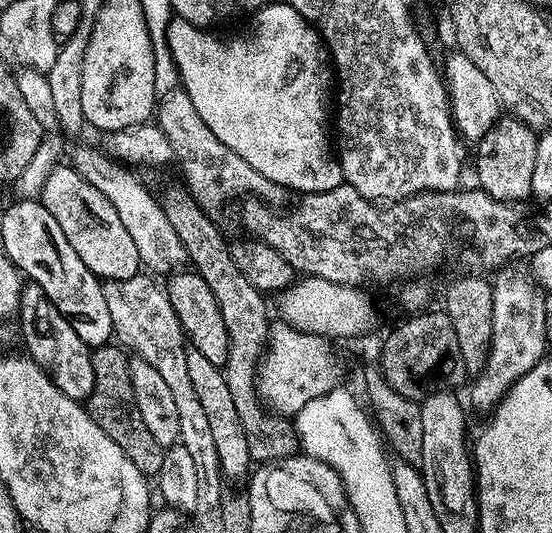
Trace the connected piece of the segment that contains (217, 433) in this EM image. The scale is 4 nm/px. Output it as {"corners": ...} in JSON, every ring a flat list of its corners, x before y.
{"corners":[[189,348,187,349,187,372,191,375,191,388,195,388,195,393,199,395,199,404,207,416,207,421,211,428,211,436,215,439,215,452,219,452,222,475,228,481,230,478,233,482,239,481,240,478,242,480,248,479,251,474,251,459,247,448,247,432,243,432,243,424,239,420,239,411,236,410,235,404,231,401,231,391,227,388,224,369,211,364,211,360,207,360,207,356,203,356,203,352]]}

